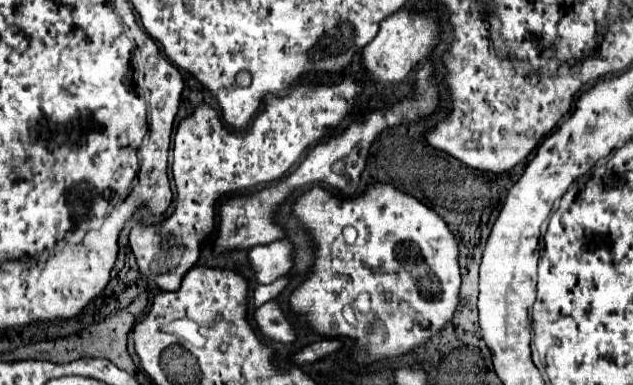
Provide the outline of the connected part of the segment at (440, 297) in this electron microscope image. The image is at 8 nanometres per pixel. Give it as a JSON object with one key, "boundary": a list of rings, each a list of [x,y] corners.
{"boundary":[[[377,183],[371,185],[363,197],[341,201],[321,187],[311,187],[295,201],[293,213],[313,235],[317,257],[313,273],[309,273],[303,285],[293,291],[289,303],[317,333],[355,339],[357,345],[351,351],[353,361],[367,365],[377,359],[407,353],[429,341],[453,319],[461,285],[457,241],[447,223],[415,197],[397,191],[393,185]]]}

